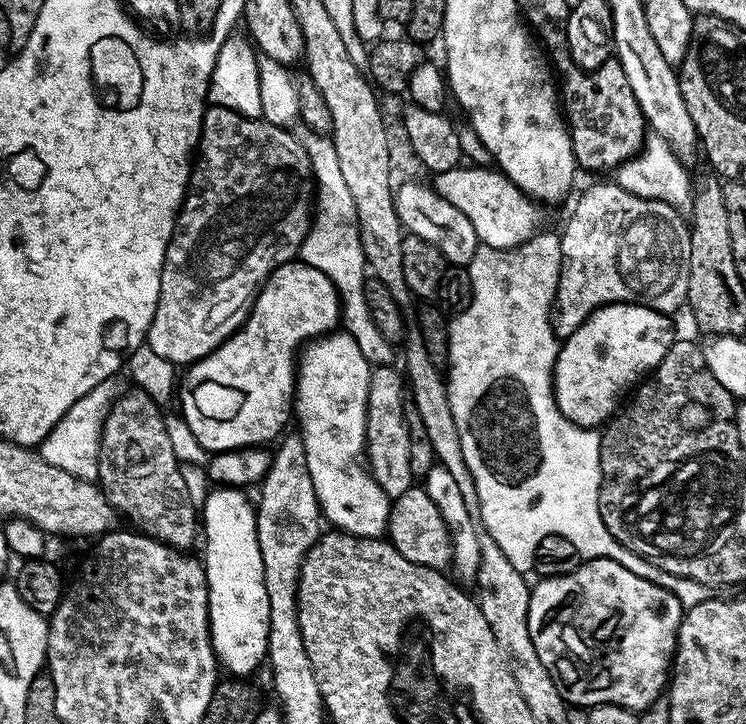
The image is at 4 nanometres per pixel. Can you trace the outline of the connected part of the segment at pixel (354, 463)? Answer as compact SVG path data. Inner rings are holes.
M333 330L308 341L298 352L294 416L300 419L298 435L304 442L306 466L314 482L323 519L327 523L329 520L333 529L349 532L352 536L380 538L388 531L388 515L392 505L390 497L384 493L382 486L378 486L362 459L368 443L366 418L372 370L373 365L369 364L366 354L358 350L358 342L354 342L347 330Z

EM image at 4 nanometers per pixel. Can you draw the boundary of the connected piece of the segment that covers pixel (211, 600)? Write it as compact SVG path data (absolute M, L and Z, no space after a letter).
M216 486L212 488L213 492L204 500L204 508L202 504L202 544L204 540L204 556L202 555L202 563L204 565L204 573L208 579L208 629L210 630L210 638L212 639L212 652L216 656L219 667L224 668L225 673L231 674L236 678L251 677L251 672L255 670L259 664L265 663L268 655L268 639L270 638L270 602L266 598L266 582L264 581L264 571L262 570L262 554L258 546L258 538L256 537L256 509L253 501L248 501L243 496L244 492L239 487L223 487Z

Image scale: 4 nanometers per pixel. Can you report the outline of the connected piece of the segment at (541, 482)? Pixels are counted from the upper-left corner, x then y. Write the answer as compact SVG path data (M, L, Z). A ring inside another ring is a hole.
M537 231L525 244L520 244L516 248L486 248L477 247L472 261L468 263L467 270L472 283L472 301L466 310L460 313L451 321L448 330L448 363L446 365L446 383L448 386L448 397L450 398L450 410L454 410L454 422L458 422L458 438L462 438L462 458L466 458L466 466L470 466L470 474L474 478L474 486L478 490L478 502L480 503L479 523L483 531L498 542L498 547L502 549L502 554L510 558L514 570L528 574L533 571L532 563L534 554L538 550L538 542L547 536L561 536L570 542L574 542L574 550L585 560L613 560L618 562L618 566L632 568L634 573L640 578L646 578L651 584L660 585L664 589L670 590L679 600L683 609L693 608L704 601L715 597L716 590L713 585L694 582L693 579L682 578L654 566L648 559L637 558L633 552L626 550L610 534L610 530L604 525L604 519L600 517L600 438L599 431L590 428L579 428L574 422L567 420L558 410L556 399L552 393L552 371L556 365L556 353L558 351L558 337L552 329L552 301L556 298L556 287L560 277L560 267L562 266L562 246L560 237L554 231Z

